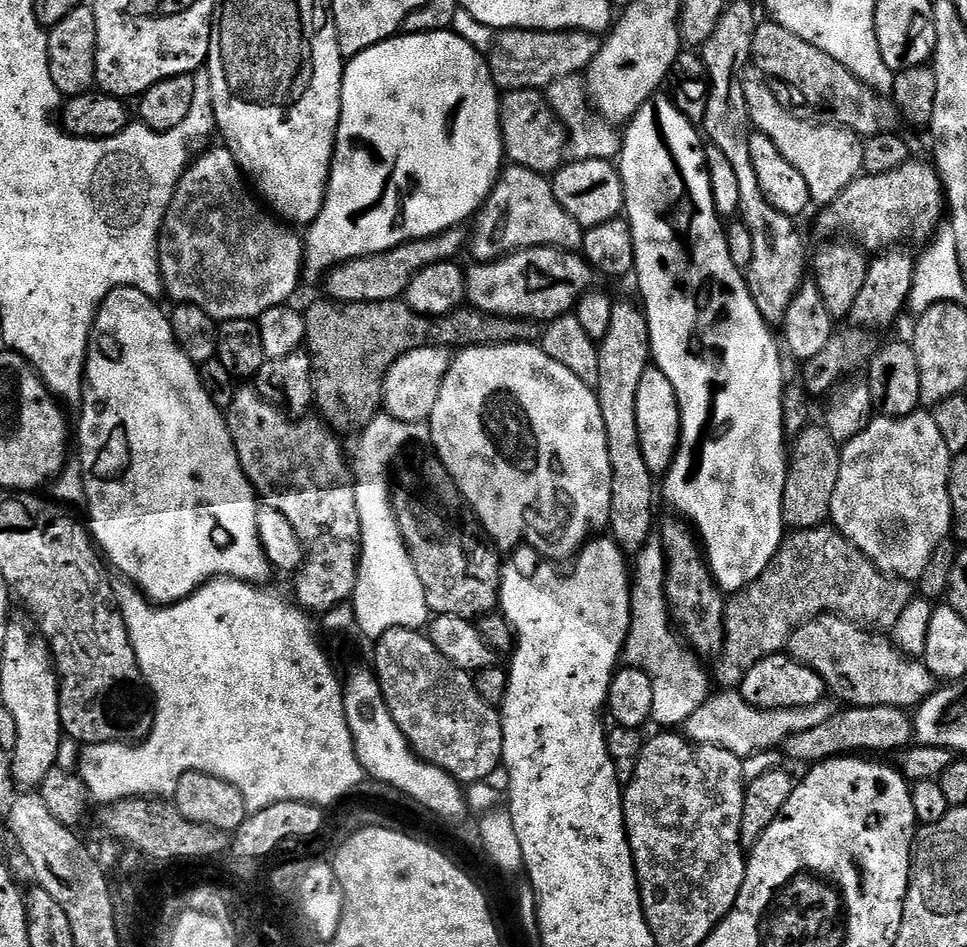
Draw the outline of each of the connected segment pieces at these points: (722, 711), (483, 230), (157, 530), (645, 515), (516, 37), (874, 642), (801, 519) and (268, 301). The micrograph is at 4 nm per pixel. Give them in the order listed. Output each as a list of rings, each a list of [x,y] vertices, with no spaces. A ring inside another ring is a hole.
[[[720,690],[702,702],[702,706],[682,725],[682,732],[693,744],[709,744],[730,750],[738,757],[753,756],[755,752],[767,752],[783,745],[786,738],[802,734],[814,726],[834,718],[838,710],[835,699],[825,698],[809,708],[755,708],[747,704],[736,690]]]
[[[515,166],[501,171],[500,179],[476,213],[472,226],[470,252],[472,248],[473,261],[476,262],[495,262],[526,248],[576,250],[583,245],[585,234],[580,223],[558,206],[551,179],[545,173]]]
[[[115,288],[107,298],[100,304],[96,310],[96,320],[92,324],[92,336],[88,340],[88,361],[84,363],[84,395],[78,405],[78,411],[80,411],[80,461],[78,461],[78,467],[84,477],[84,500],[86,505],[88,504],[88,516],[92,519],[90,523],[90,535],[98,545],[99,551],[103,553],[105,557],[108,556],[112,559],[112,564],[116,568],[120,568],[120,572],[127,578],[135,587],[139,588],[145,596],[148,597],[151,603],[157,606],[163,606],[165,604],[176,604],[180,600],[184,600],[188,596],[192,595],[201,588],[203,584],[208,583],[209,580],[217,578],[231,578],[233,580],[245,580],[248,584],[255,584],[257,586],[267,585],[268,570],[270,571],[270,563],[268,557],[265,555],[265,550],[260,540],[259,530],[259,518],[261,505],[258,503],[258,497],[255,490],[252,489],[252,483],[246,478],[246,474],[242,470],[242,466],[238,462],[238,454],[236,453],[236,447],[232,441],[232,435],[228,429],[228,422],[223,411],[220,412],[216,409],[216,404],[212,401],[210,393],[204,389],[204,384],[200,381],[201,369],[190,358],[186,358],[186,354],[182,349],[176,345],[176,339],[174,338],[174,330],[172,329],[172,322],[167,311],[163,312],[160,309],[161,305],[157,301],[151,300],[146,294],[142,294],[137,288]]]
[[[617,299],[610,314],[610,330],[606,338],[599,341],[600,357],[598,358],[598,382],[594,386],[598,406],[602,410],[602,422],[606,426],[606,446],[610,446],[610,470],[612,471],[612,493],[610,494],[610,518],[608,528],[611,539],[626,554],[637,554],[643,549],[649,537],[653,535],[652,507],[658,504],[658,484],[652,475],[646,458],[642,458],[642,442],[638,442],[638,382],[650,366],[652,360],[652,343],[648,318],[639,303],[631,304],[628,300]]]
[[[534,28],[504,30],[495,37],[492,51],[487,53],[488,68],[497,89],[547,89],[549,84],[583,73],[598,54],[601,41],[590,32],[537,32]]]
[[[825,614],[800,625],[788,640],[787,655],[822,678],[837,701],[857,708],[890,706],[915,709],[937,691],[938,681],[919,659],[905,656],[891,639],[860,628],[841,616]]]
[[[816,424],[802,429],[796,436],[796,445],[790,448],[784,491],[784,523],[792,530],[821,527],[829,519],[834,486],[838,486],[841,445],[830,438],[827,428]]]
[[[226,146],[219,147],[210,149],[205,156],[198,157],[199,155],[197,155],[189,163],[188,167],[184,169],[184,175],[176,183],[176,192],[172,195],[172,201],[166,210],[164,221],[160,227],[160,243],[158,245],[160,278],[164,285],[165,293],[169,297],[172,295],[173,301],[182,304],[196,304],[202,310],[206,310],[206,314],[210,314],[210,318],[214,321],[256,320],[266,310],[276,308],[279,304],[288,304],[291,301],[291,296],[295,294],[296,287],[300,284],[300,271],[303,273],[306,268],[306,244],[301,237],[299,240],[292,233],[295,231],[287,223],[281,222],[271,211],[265,210],[257,203],[253,193],[250,191],[249,185],[246,183],[244,173],[241,172],[238,162],[234,158],[234,154]]]

